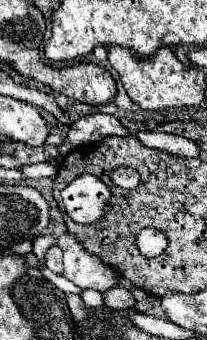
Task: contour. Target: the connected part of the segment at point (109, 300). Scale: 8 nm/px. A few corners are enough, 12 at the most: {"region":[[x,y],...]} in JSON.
{"region":[[110,288],[102,294],[104,304],[114,310],[136,304],[130,290]]}

